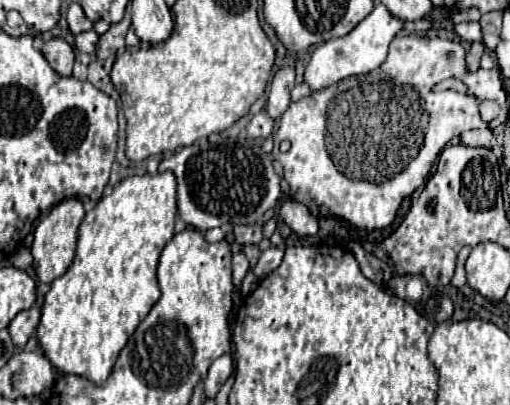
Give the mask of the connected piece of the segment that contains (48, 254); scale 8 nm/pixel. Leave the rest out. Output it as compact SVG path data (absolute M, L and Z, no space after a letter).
M63 199L59 205L55 205L51 209L51 213L47 217L43 217L35 229L35 241L31 245L31 253L33 253L33 267L37 273L37 279L43 283L51 283L53 279L61 277L67 267L71 265L73 257L75 257L75 243L77 243L77 229L81 219L85 217L85 209L83 203L79 199Z

